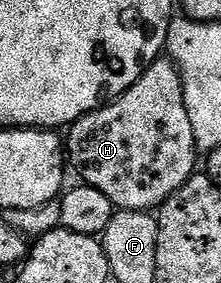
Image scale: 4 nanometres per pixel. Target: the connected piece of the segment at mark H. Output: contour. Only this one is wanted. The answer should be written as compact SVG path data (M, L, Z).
M160 59L152 63L120 97L77 119L65 137L65 153L80 173L82 184L97 187L115 204L116 210L145 213L158 210L189 178L195 176L197 150L193 139L193 123L185 111L185 95L181 75L174 61Z

